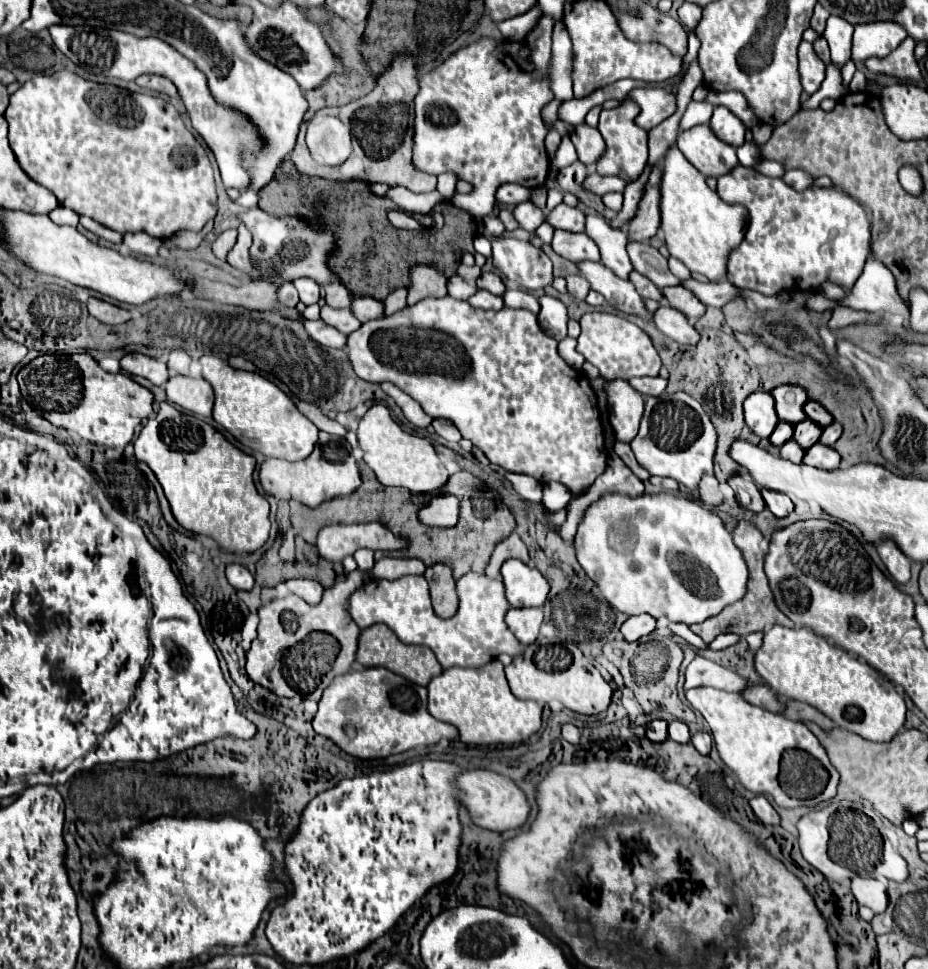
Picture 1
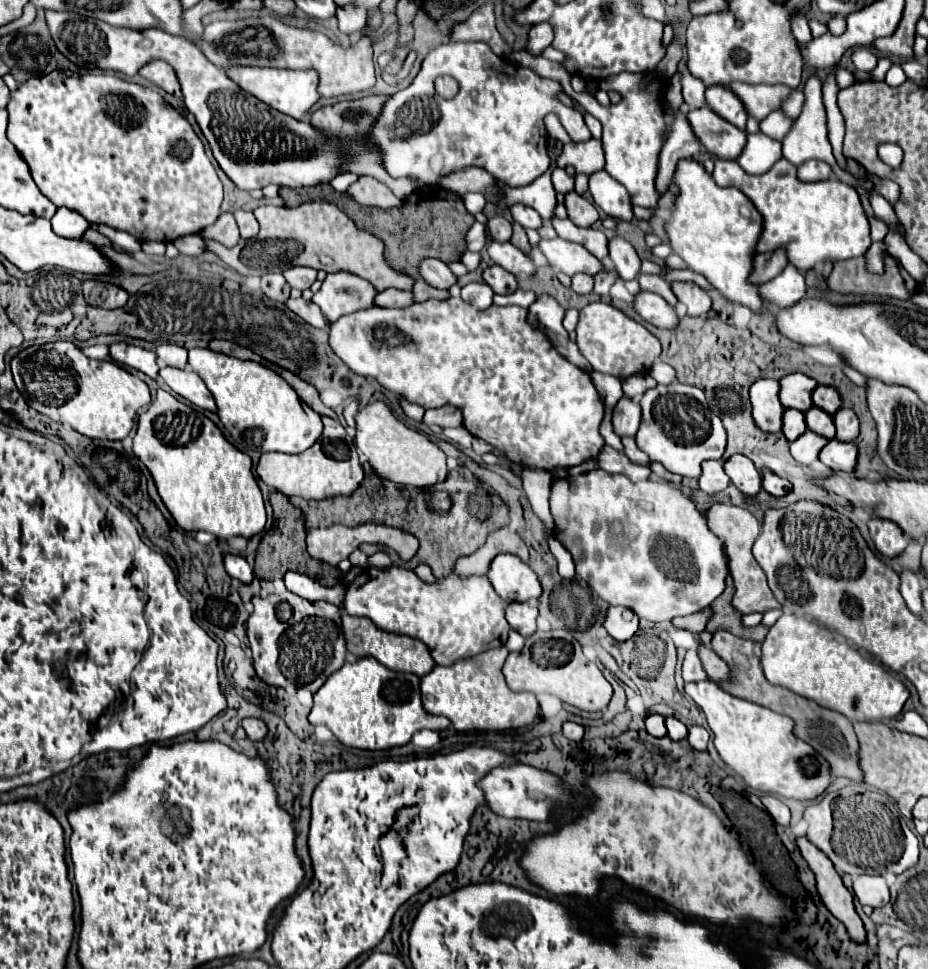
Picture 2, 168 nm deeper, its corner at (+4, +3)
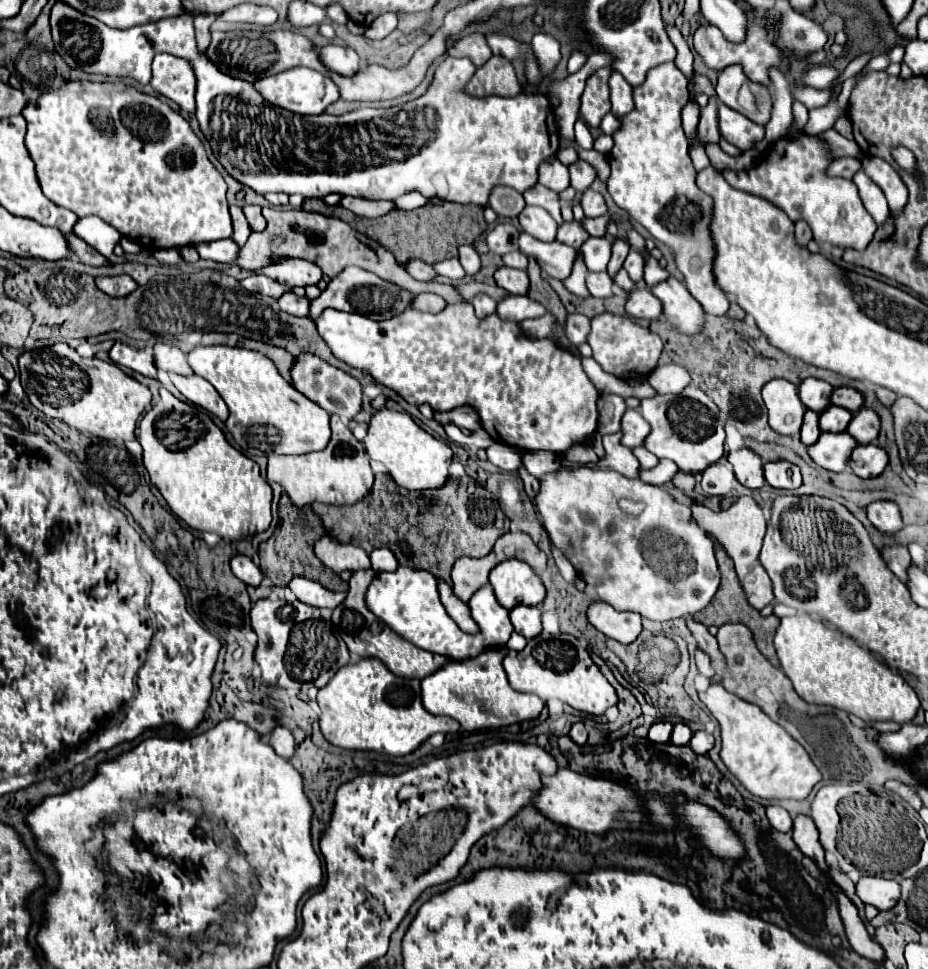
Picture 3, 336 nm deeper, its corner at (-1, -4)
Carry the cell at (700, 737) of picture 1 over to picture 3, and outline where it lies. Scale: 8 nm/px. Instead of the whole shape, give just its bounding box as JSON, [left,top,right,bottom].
[690,732,714,754]

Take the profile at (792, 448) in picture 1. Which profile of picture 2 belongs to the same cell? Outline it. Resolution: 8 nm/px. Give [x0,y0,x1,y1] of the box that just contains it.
[791,429,829,465]

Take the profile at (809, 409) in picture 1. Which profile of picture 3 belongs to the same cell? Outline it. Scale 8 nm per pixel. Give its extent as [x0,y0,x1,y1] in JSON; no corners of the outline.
[830,388,862,412]

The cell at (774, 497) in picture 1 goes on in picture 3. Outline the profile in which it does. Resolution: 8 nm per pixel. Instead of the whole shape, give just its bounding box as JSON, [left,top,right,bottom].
[764,462,802,490]

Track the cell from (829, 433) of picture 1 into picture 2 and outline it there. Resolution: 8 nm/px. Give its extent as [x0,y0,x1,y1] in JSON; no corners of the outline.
[835,407,859,441]

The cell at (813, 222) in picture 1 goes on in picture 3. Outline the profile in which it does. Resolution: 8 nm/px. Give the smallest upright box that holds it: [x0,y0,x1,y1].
[724,134,876,250]

